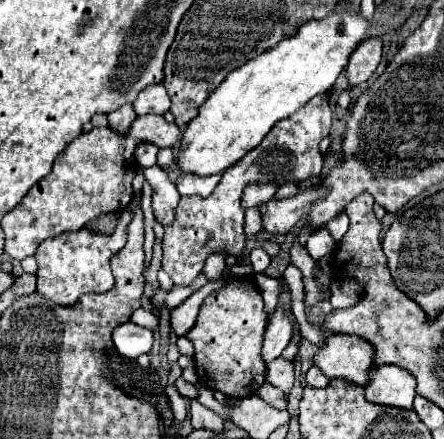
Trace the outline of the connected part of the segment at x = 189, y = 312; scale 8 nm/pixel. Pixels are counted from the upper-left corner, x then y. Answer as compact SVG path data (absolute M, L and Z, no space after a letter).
M221 278L215 280L215 282L209 282L209 284L205 284L201 290L193 292L187 300L183 300L177 308L173 308L173 310L171 310L171 318L169 318L173 332L175 332L177 336L183 336L183 334L193 326L201 302L203 302L213 290L221 290L226 284L226 281Z

